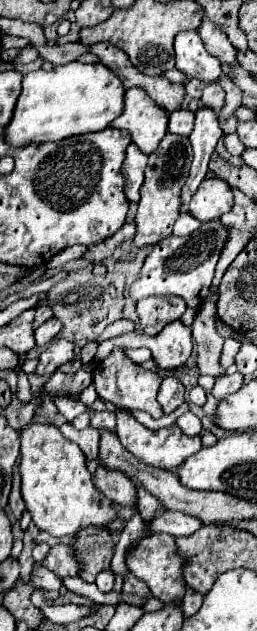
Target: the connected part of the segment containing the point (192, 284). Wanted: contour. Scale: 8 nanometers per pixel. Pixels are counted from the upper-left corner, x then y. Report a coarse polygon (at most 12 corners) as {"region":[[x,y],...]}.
{"region":[[220,220],[152,248],[130,288],[176,294],[188,306],[208,296],[228,242]]}

